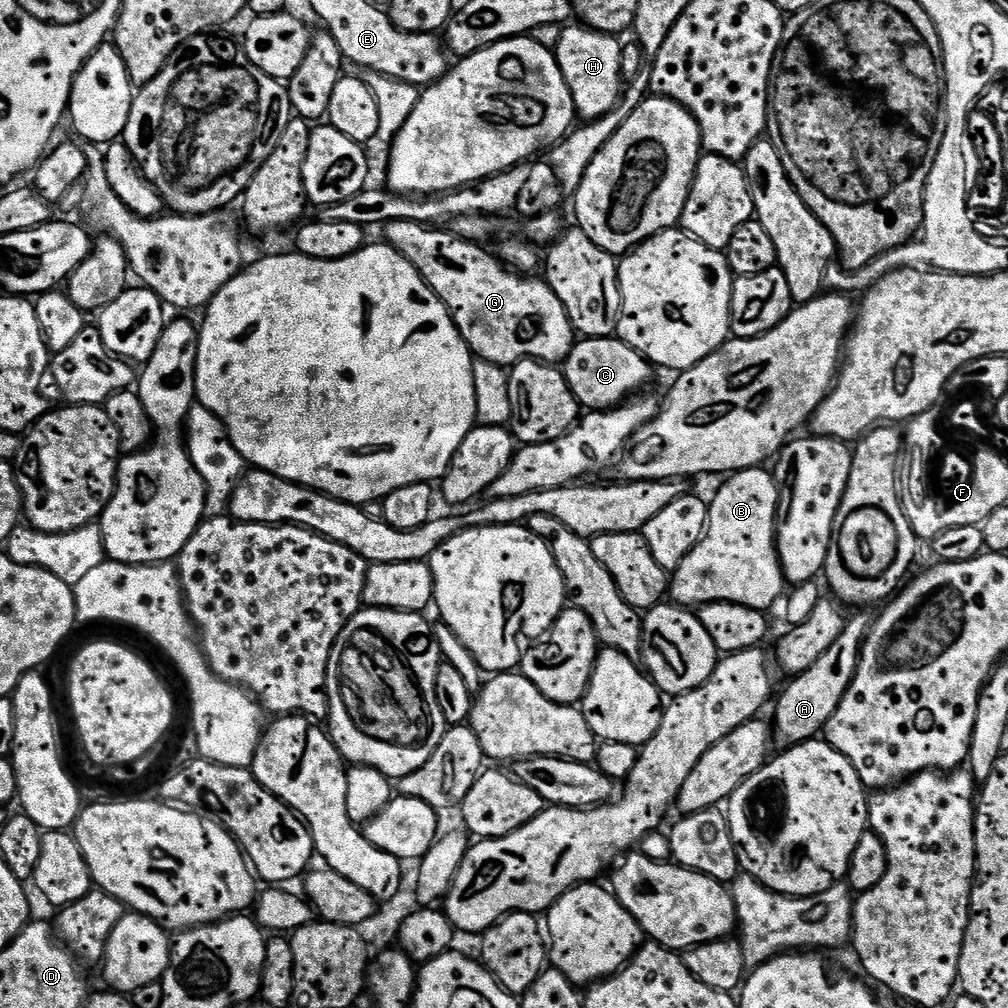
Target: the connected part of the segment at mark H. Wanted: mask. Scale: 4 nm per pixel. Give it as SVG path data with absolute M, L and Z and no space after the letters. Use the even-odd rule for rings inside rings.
M568 26L560 33L560 41L554 49L556 61L570 86L574 98L576 115L581 121L591 122L610 114L622 97L622 44L615 35L607 32L596 32L593 28Z

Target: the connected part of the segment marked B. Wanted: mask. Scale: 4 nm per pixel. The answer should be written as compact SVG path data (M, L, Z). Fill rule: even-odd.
M767 467L747 468L741 472L731 473L727 477L728 480L716 492L716 497L711 497L708 506L708 531L703 540L698 542L698 546L694 546L694 550L690 550L690 554L686 554L686 558L682 562L682 566L678 566L674 575L670 580L670 596L677 605L680 606L703 606L705 604L717 604L718 602L730 602L731 604L741 604L742 606L750 606L754 610L767 613L768 608L772 608L776 603L781 603L782 597L786 592L786 581L784 577L783 567L780 564L780 557L776 551L776 533L778 531L778 512L776 516L776 503L781 503L782 488L776 485L774 477L768 473Z

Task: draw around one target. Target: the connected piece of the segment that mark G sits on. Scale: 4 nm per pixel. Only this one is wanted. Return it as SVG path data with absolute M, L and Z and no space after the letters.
M399 220L383 225L382 232L386 243L406 257L410 266L414 266L414 270L422 274L430 290L438 294L473 357L501 366L511 366L523 360L540 360L543 364L556 366L571 354L578 333L566 314L566 306L562 306L558 294L554 294L547 279L532 280L536 278L509 270L493 253L492 257L484 249L487 247L475 240L463 240L451 230L437 230L427 224Z

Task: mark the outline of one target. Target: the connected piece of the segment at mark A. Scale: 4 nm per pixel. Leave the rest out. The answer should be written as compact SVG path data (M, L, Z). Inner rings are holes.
M849 619L838 642L834 642L834 646L830 646L830 650L826 650L826 654L822 654L822 658L818 658L818 662L810 666L810 670L801 672L788 682L788 689L781 694L780 701L779 696L775 701L776 724L774 720L775 735L779 739L781 736L785 745L805 744L808 740L817 739L827 729L844 695L850 690L856 667L860 664L860 653L865 639L866 624L860 620Z

